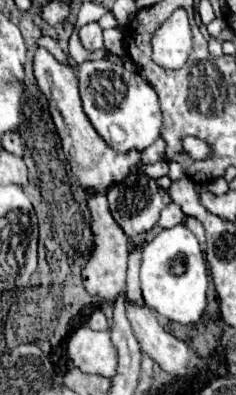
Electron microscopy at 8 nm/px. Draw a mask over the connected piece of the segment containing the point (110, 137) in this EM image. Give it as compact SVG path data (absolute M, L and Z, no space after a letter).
M108 59L98 61L84 61L78 65L78 79L80 79L80 97L84 111L100 137L114 149L114 151L130 151L138 149L144 151L150 147L162 133L162 111L158 95L146 81L126 71L122 65L112 63Z

